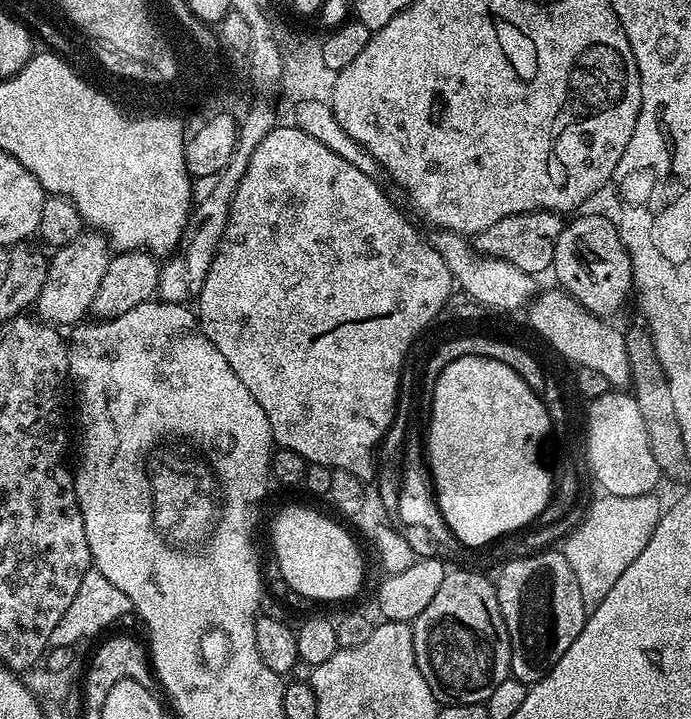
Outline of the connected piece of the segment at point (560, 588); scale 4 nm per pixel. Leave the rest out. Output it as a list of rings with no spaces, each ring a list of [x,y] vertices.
[[[541,550],[531,556],[517,556],[507,562],[509,564],[501,570],[500,577],[495,577],[494,583],[498,594],[498,606],[502,610],[502,618],[506,622],[506,630],[508,631],[510,646],[512,647],[512,670],[510,676],[511,679],[531,686],[542,678],[546,678],[546,674],[552,672],[552,667],[562,658],[562,654],[566,654],[566,650],[570,650],[570,646],[574,646],[574,638],[578,638],[578,634],[582,634],[582,626],[586,619],[586,609],[582,602],[582,590],[578,590],[578,578],[574,578],[574,570],[570,570],[570,562],[566,562],[563,551]]]

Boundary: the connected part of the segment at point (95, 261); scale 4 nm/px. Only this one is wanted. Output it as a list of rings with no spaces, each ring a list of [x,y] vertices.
[[[88,230],[74,238],[74,242],[55,249],[48,261],[46,282],[34,305],[35,315],[52,326],[79,325],[91,313],[94,294],[98,294],[102,274],[106,274],[110,259],[109,248],[108,241],[99,232]]]

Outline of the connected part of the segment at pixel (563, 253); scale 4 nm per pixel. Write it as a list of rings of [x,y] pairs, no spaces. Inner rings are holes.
[[[575,216],[558,234],[551,275],[556,282],[567,285],[570,295],[580,297],[587,312],[612,318],[627,300],[629,303],[634,292],[628,251],[613,221],[611,224],[604,216]]]

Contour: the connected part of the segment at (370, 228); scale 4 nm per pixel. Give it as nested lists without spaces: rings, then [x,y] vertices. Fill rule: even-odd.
[[[272,128],[270,134],[258,142],[258,150],[254,150],[250,166],[246,166],[246,174],[242,182],[238,182],[218,254],[214,254],[214,262],[210,262],[210,274],[206,274],[206,282],[202,282],[202,290],[194,301],[199,331],[210,338],[214,346],[218,346],[222,358],[230,362],[230,370],[238,374],[238,382],[242,382],[242,386],[254,394],[258,406],[266,410],[273,441],[279,447],[294,450],[294,454],[302,454],[309,464],[321,464],[337,472],[349,472],[365,482],[371,482],[376,476],[372,451],[387,434],[398,410],[400,375],[397,365],[400,364],[401,352],[404,352],[413,333],[426,320],[435,321],[439,317],[448,296],[454,292],[446,262],[437,259],[438,253],[431,243],[416,233],[415,226],[396,209],[395,202],[380,189],[379,182],[375,176],[362,174],[358,166],[350,166],[346,158],[334,154],[330,146],[322,146],[322,142],[310,138],[310,134],[297,128]]]

